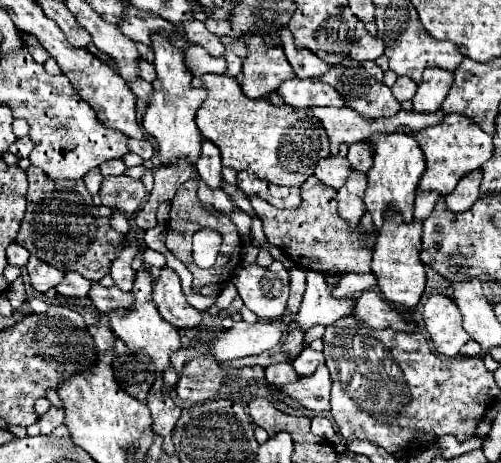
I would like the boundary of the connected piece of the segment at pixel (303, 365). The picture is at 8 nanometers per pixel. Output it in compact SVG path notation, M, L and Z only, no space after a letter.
M305 347L291 365L299 377L309 377L311 373L317 371L317 365L323 365L323 363L325 363L325 357L321 351L313 351L313 349Z

